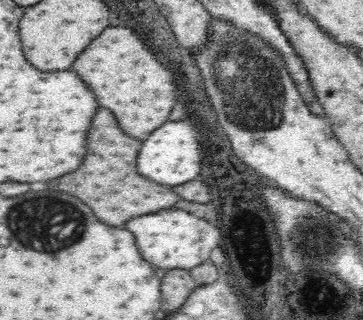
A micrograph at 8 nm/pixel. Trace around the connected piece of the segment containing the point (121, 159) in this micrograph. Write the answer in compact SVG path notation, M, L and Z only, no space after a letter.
M101 108L99 114L95 114L91 126L93 128L89 132L89 148L87 148L89 154L85 162L77 172L71 172L63 178L49 182L53 190L67 192L71 196L81 198L87 206L95 210L95 216L109 226L111 224L123 226L127 220L135 216L143 216L149 212L153 214L155 210L171 209L181 201L182 196L173 192L169 186L147 182L145 178L141 178L141 174L135 172L135 162L141 150L141 142L123 134L123 130L119 130L119 122L115 122L115 116L111 114L111 110Z

